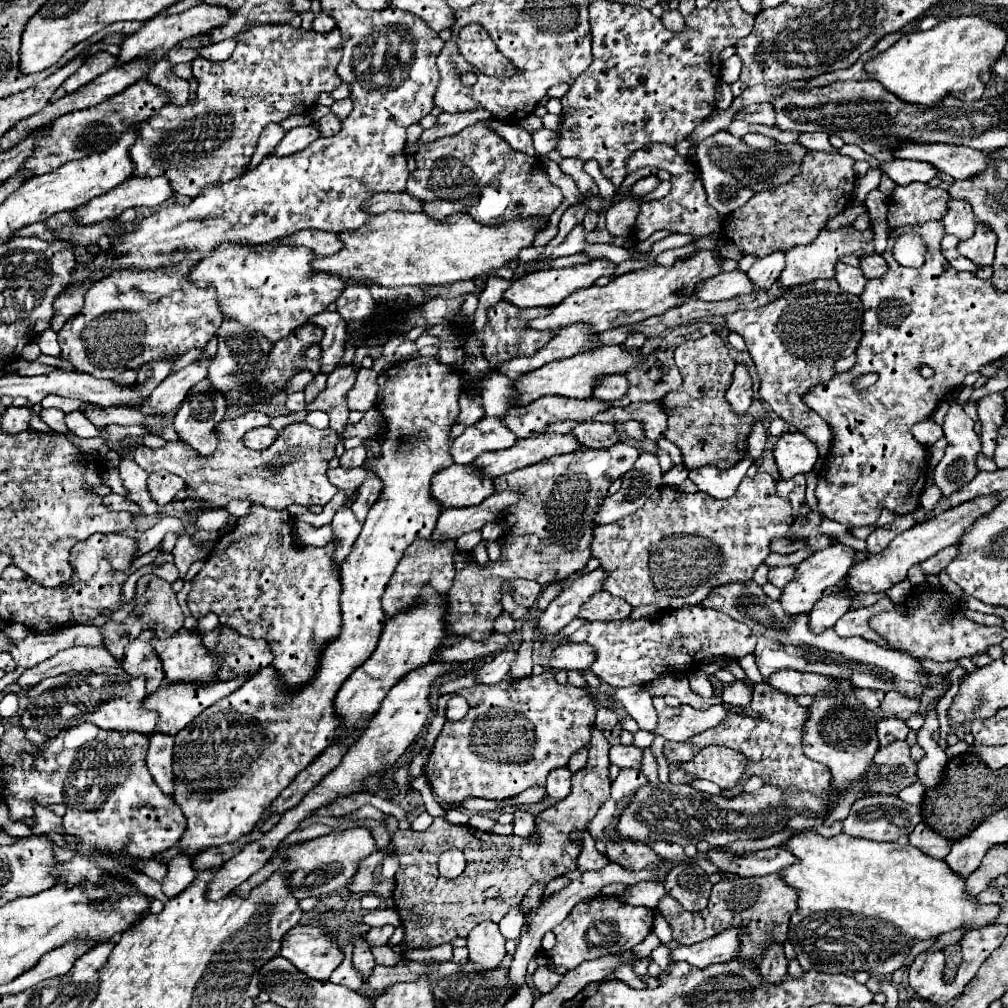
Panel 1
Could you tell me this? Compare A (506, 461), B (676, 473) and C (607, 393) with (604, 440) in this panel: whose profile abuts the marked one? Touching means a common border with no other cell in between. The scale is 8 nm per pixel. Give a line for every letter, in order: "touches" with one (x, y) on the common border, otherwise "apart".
A: touches (578, 439)
B: apart
C: apart

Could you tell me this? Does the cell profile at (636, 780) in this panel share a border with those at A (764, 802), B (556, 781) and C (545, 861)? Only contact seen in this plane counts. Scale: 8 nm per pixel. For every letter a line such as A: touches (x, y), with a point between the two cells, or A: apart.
A: touches (637, 791)
B: apart
C: touches (610, 788)

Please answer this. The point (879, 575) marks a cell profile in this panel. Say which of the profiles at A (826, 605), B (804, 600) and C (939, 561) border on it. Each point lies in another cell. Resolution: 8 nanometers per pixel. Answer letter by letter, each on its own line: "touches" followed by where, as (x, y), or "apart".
A: touches (847, 586)
B: touches (848, 570)
C: touches (939, 551)

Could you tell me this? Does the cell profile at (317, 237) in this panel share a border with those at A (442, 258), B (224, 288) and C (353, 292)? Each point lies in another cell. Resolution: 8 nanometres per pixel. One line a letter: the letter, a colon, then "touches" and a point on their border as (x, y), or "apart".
A: touches (337, 251)
B: touches (302, 245)
C: apart

